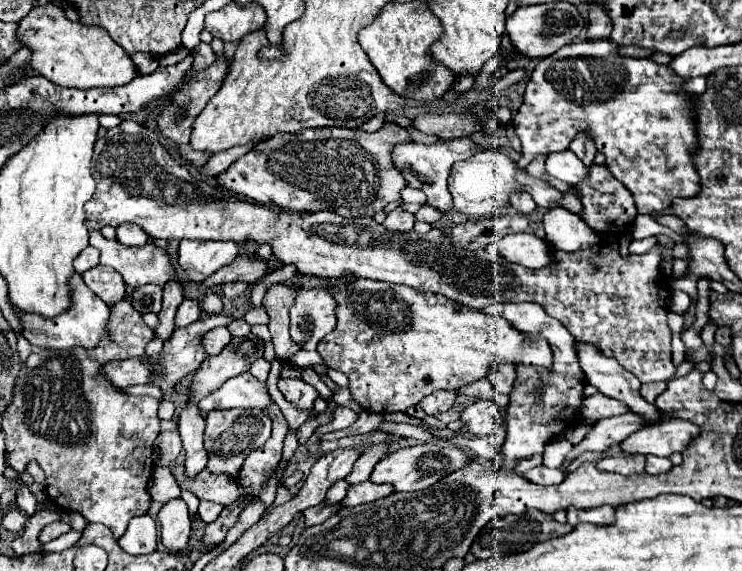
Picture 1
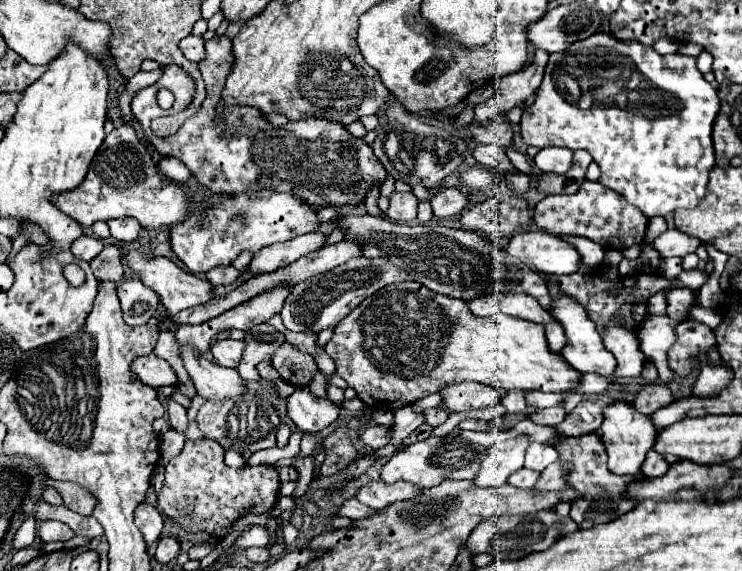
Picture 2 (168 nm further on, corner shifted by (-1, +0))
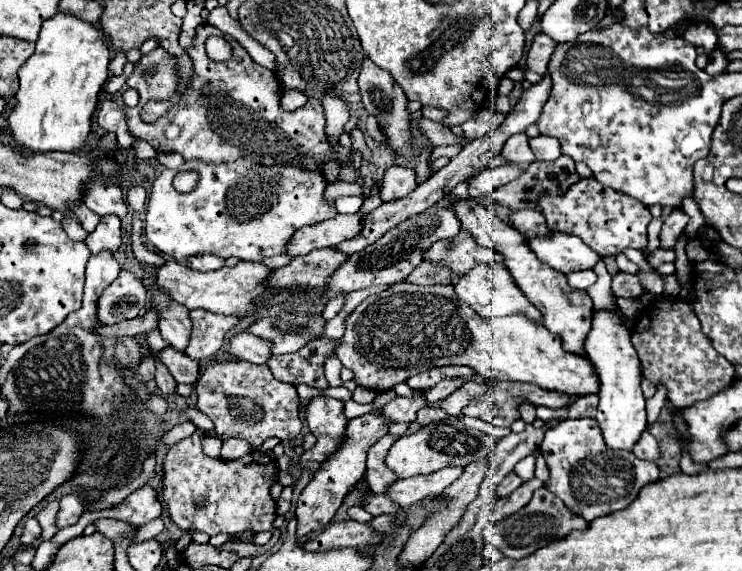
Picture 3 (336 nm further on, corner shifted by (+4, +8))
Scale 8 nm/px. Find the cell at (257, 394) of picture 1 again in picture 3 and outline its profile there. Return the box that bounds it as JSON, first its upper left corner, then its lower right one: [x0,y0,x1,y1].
[150,288,192,352]

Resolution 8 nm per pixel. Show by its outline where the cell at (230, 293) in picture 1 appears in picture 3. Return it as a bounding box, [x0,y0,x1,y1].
[188,256,224,272]

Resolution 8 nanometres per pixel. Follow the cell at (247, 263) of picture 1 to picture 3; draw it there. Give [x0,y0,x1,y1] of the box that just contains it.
[286,212,364,258]

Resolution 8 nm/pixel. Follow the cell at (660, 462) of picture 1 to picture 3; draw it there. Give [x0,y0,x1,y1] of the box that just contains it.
[632,430,662,462]

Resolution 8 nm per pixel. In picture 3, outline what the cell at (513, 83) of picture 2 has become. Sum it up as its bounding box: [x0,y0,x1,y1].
[524,32,556,74]

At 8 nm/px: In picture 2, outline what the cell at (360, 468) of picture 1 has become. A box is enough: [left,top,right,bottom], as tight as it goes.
[391,406,425,448]

